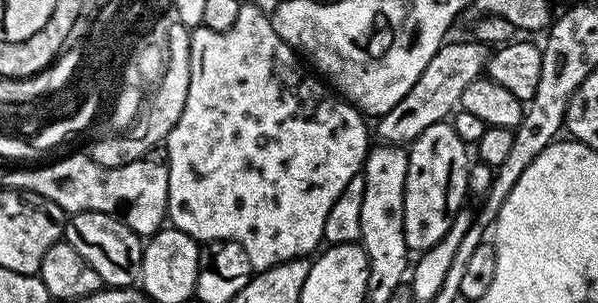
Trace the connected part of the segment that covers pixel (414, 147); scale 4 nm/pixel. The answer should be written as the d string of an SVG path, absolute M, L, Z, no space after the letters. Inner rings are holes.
M443 121L424 129L408 147L408 181L404 181L404 241L410 246L411 252L421 253L432 249L448 229L452 229L452 221L458 212L463 210L465 199L468 199L468 169L472 162L466 156L468 144L456 133L453 122Z

